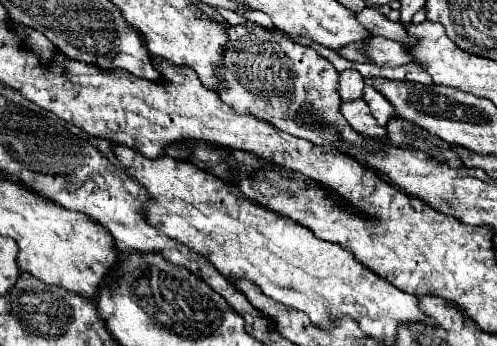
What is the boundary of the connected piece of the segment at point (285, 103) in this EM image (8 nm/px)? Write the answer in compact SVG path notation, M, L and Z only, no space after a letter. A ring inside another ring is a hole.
M247 22L245 26L231 26L229 44L221 60L221 76L223 82L217 94L239 114L251 114L273 124L281 132L305 138L313 144L335 146L341 152L347 152L347 146L355 144L369 146L369 142L363 142L363 136L359 136L339 114L339 72L327 58L319 56L307 46L293 44L287 38L269 34L265 28L259 28L253 22ZM311 124L339 128L343 142L337 140L335 130L307 128Z

